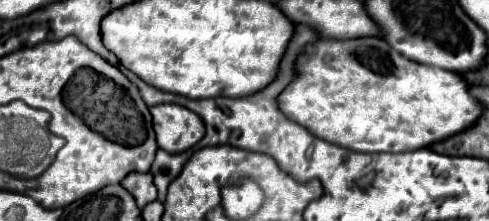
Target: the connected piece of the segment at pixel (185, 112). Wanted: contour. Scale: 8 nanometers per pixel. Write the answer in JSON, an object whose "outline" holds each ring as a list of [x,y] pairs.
{"outline":[[[155,105],[149,111],[153,115],[153,129],[157,135],[157,145],[169,153],[187,151],[205,135],[205,127],[201,123],[201,117],[181,105]]]}

